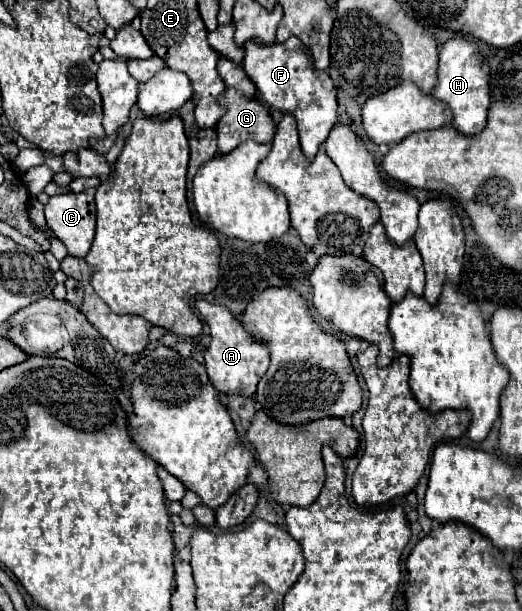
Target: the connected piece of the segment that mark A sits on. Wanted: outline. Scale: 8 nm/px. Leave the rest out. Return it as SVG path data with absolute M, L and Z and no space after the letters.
M196 300L196 310L208 322L210 336L212 336L212 344L206 348L206 354L204 354L210 382L218 392L224 392L224 394L252 396L256 392L260 378L268 370L268 364L270 364L268 348L264 346L264 342L258 342L248 330L244 330L242 322L234 318L234 314L228 312L228 308L224 308L222 304Z

